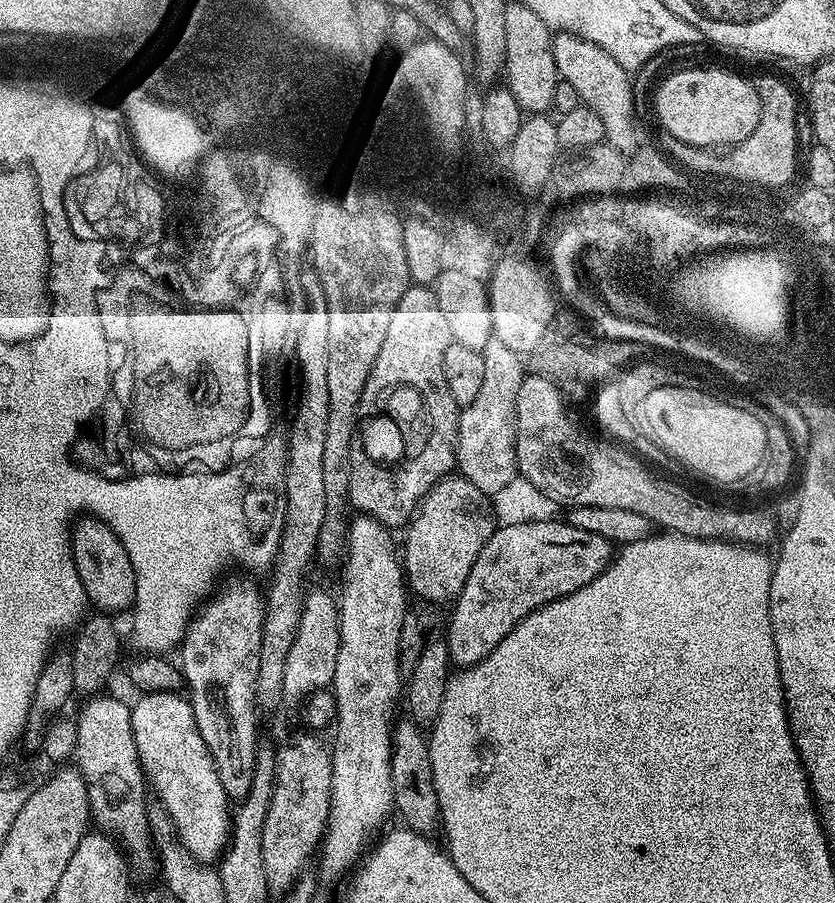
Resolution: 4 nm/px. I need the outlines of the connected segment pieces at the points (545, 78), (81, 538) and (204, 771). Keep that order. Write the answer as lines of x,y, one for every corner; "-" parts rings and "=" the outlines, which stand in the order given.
509,2
506,6
506,62
504,63
503,75
508,76
506,87
508,91
514,94
514,98
520,104
521,109
528,114
544,114
553,107
552,99
555,94
555,86
558,81
558,73
556,70
556,63
554,62
554,50
552,49
552,37
554,35
553,29
546,26
546,22
542,22
542,18
538,18
538,14
534,14
534,10
530,10
530,6
526,6
523,2
=
80,518
75,521
72,528
72,557
78,570
78,578
88,595
88,604
96,607
93,609
97,613
127,613
133,607
135,574
130,554
126,554
126,546
122,546
118,534
114,534
114,530
110,530
104,520
=
150,692
139,699
131,705
132,729
144,779
154,796
156,791
159,807
173,820
181,846
201,864
211,865
228,847
230,801
222,790
210,750
198,734
192,705
175,692

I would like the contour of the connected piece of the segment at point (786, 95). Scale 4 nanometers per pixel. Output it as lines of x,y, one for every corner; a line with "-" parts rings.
760,76
754,80
756,98
763,101
763,115
756,131
739,146
723,163
711,162
714,170
733,173
744,180
756,180
765,184
778,184
797,171
796,166
796,96
784,80
776,76

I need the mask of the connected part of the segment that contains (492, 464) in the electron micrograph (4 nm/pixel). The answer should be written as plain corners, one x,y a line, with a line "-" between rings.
492,339
484,348
482,387
478,398
460,412
456,427
456,468
478,490
493,494
518,476
516,466
516,399
518,386
522,386
526,369
521,353
502,346

